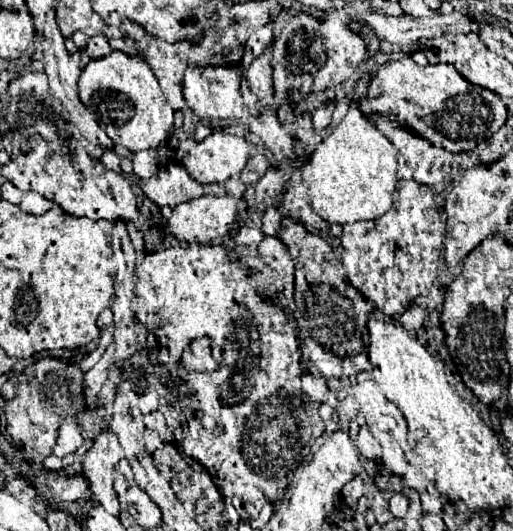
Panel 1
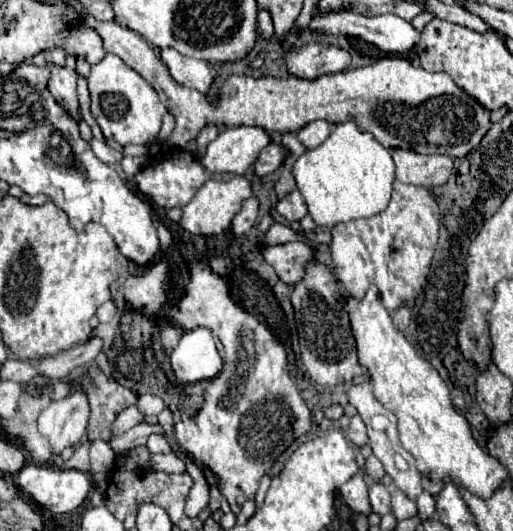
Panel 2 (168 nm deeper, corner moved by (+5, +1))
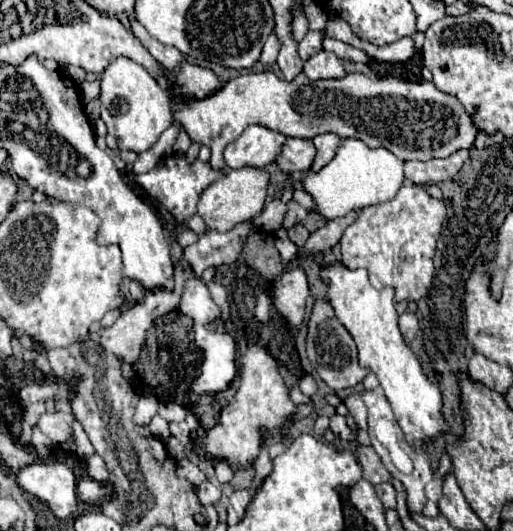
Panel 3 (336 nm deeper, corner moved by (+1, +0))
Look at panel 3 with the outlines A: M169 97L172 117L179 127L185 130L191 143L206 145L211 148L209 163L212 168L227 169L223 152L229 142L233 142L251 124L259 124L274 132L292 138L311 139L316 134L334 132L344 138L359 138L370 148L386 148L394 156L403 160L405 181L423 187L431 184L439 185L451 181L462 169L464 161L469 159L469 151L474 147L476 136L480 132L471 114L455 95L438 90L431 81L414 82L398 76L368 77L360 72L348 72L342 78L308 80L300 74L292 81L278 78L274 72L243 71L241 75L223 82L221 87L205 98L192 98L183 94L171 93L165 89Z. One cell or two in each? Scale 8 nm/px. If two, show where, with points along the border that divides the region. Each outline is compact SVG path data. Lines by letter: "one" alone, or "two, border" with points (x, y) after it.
A: two, border (468, 151), (462, 148), (443, 158), (412, 159), (404, 162)

